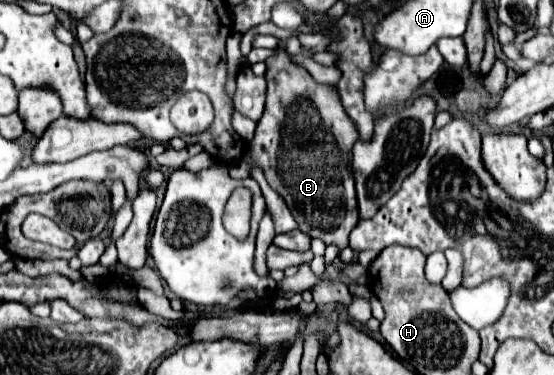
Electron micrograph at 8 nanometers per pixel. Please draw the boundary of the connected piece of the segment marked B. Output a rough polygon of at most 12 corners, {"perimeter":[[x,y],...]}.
{"perimeter":[[267,58],[249,158],[299,230],[347,248],[359,222],[335,86]]}

